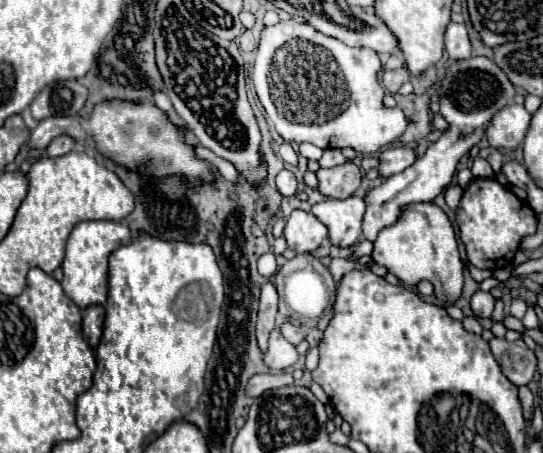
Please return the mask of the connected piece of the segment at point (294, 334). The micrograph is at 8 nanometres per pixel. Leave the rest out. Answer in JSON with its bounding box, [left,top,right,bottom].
[278,321,306,345]

